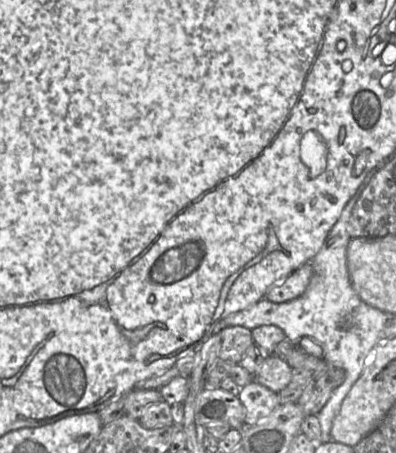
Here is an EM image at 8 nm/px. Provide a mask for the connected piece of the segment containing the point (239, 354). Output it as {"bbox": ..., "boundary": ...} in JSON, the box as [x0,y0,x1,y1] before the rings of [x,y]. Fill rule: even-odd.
{"bbox":[220,326,254,365],"boundary":[[[243,326],[221,328],[220,359],[238,365],[248,348],[254,344],[252,330]]]}

